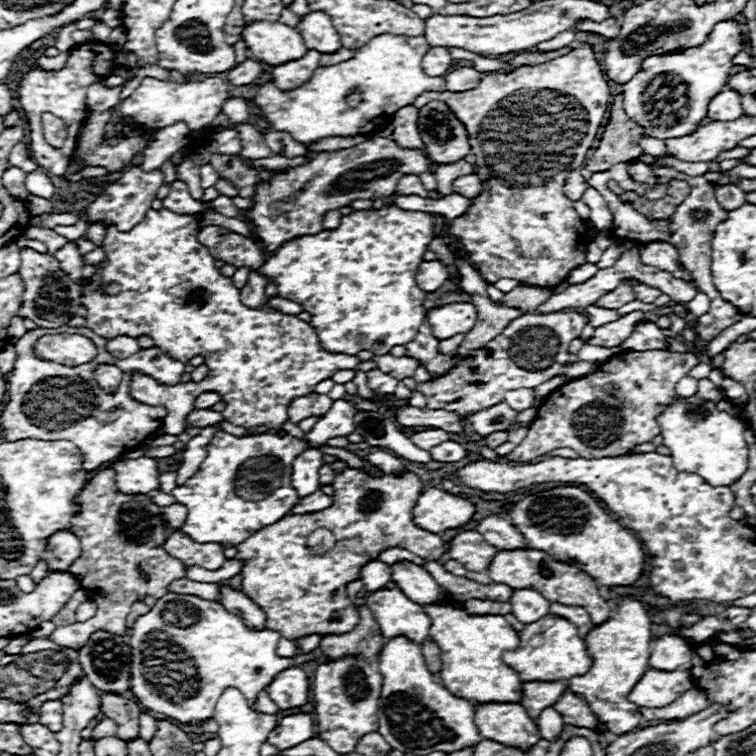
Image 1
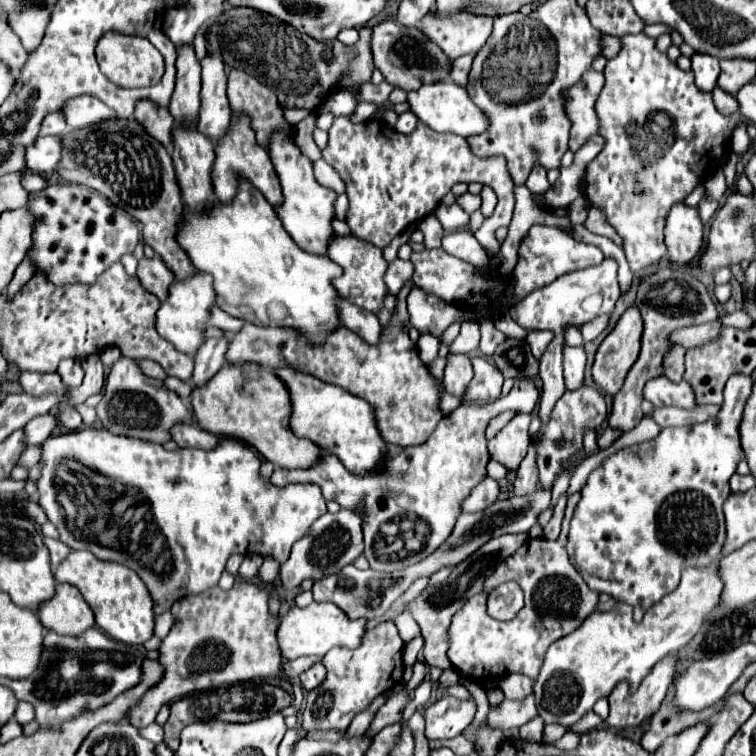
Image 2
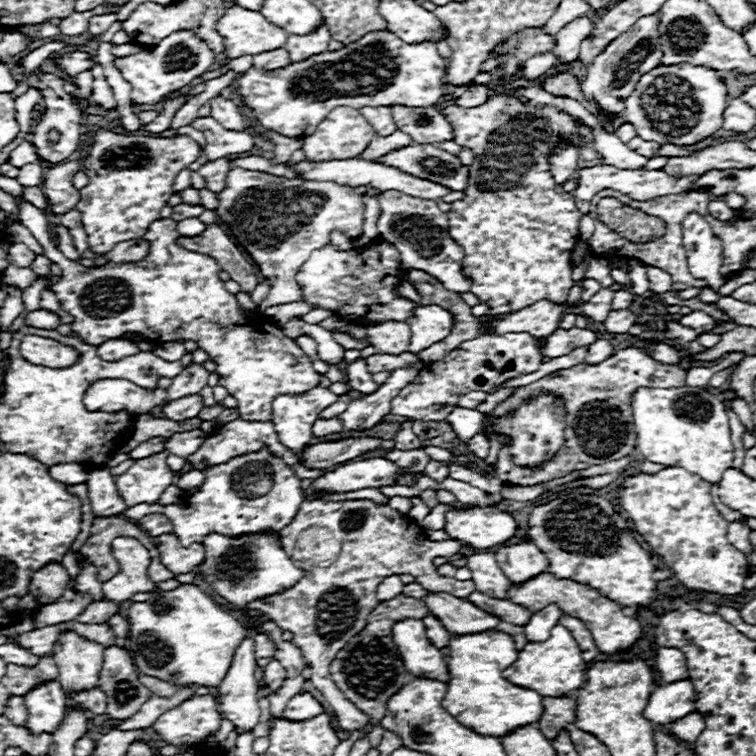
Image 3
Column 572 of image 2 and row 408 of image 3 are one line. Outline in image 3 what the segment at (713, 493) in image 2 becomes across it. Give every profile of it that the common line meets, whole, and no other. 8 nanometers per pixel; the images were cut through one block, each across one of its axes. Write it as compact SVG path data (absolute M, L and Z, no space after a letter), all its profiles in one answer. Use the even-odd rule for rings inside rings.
M542 392L538 396L528 398L514 414L510 416L496 416L494 418L494 428L500 430L502 438L500 442L504 444L508 438L512 440L510 454L514 464L518 466L528 466L536 470L540 464L550 460L564 444L564 430L566 430L566 408L564 402L560 402L558 396L550 392Z

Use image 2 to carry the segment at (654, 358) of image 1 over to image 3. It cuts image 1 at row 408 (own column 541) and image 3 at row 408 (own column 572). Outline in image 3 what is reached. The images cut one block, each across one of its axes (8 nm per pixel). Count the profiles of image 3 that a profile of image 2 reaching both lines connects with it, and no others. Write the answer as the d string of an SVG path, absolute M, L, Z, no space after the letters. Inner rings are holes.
M626 348L626 350L618 350L616 356L610 356L608 360L604 360L600 364L578 364L568 370L552 372L532 384L520 386L510 398L500 402L494 408L494 412L506 414L508 410L520 406L522 400L528 398L530 394L538 394L542 390L554 390L556 394L562 396L562 400L566 402L566 410L568 410L566 446L540 472L530 472L526 468L514 466L514 462L510 462L508 450L502 448L498 454L498 462L494 466L494 474L506 484L532 486L538 482L548 482L548 480L568 476L576 462L586 462L586 464L594 466L594 464L606 464L606 462L622 458L622 456L628 456L636 448L636 432L634 432L632 410L630 410L630 394L634 394L634 390L638 390L640 387L682 387L686 384L685 380L686 372L682 368L656 362L654 358L650 358L648 354L644 354L636 348Z

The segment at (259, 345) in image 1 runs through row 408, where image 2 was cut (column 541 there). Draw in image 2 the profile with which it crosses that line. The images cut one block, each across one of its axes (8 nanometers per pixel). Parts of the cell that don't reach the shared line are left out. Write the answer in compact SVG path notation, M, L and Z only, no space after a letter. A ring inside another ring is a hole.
M536 164L534 170L530 172L530 176L526 180L526 186L528 186L530 192L546 192L550 188L550 184L546 180L546 170L540 164ZM534 225L530 228L528 236L520 244L518 264L514 268L514 278L512 278L510 292L522 300L532 290L538 290L542 286L552 284L562 274L574 272L574 270L580 270L580 268L588 268L588 266L596 266L602 260L604 260L604 254L602 254L600 248L596 248L592 244L576 242L572 236L568 236L566 232L562 232L558 228L547 225Z

